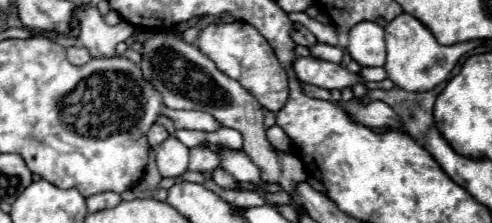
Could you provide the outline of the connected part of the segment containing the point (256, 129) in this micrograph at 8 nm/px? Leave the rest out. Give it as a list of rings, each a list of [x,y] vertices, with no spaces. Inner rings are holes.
[[[156,33],[144,45],[142,73],[164,97],[164,105],[170,109],[196,109],[214,115],[224,127],[232,127],[244,135],[244,153],[260,167],[260,179],[264,183],[278,183],[282,191],[290,193],[298,183],[306,179],[304,165],[292,153],[276,151],[266,139],[266,127],[262,123],[262,105],[234,79],[224,75],[216,63],[212,63],[196,45],[178,39],[172,33]]]

